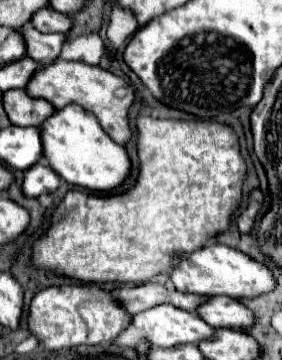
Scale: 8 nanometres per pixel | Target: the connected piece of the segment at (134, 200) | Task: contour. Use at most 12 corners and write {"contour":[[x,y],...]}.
{"contour":[[138,116],[132,190],[72,190],[34,264],[148,282],[226,232],[248,168],[214,120]]}

